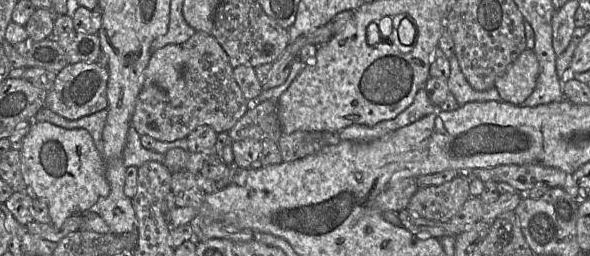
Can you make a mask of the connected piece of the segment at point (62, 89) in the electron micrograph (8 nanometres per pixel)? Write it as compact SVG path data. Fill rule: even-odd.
M97 62L70 63L57 74L54 86L47 94L45 107L69 120L76 120L107 109L108 79L108 69Z

